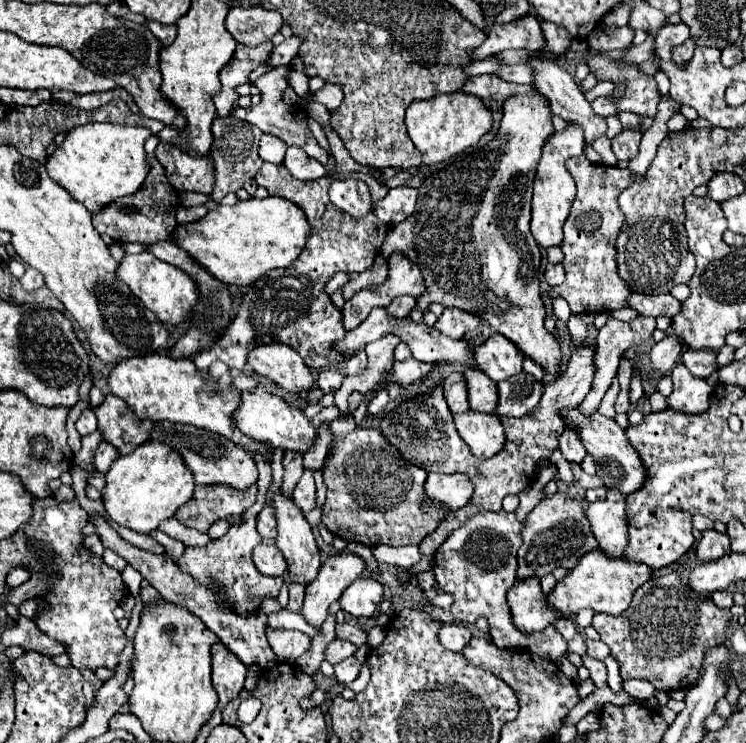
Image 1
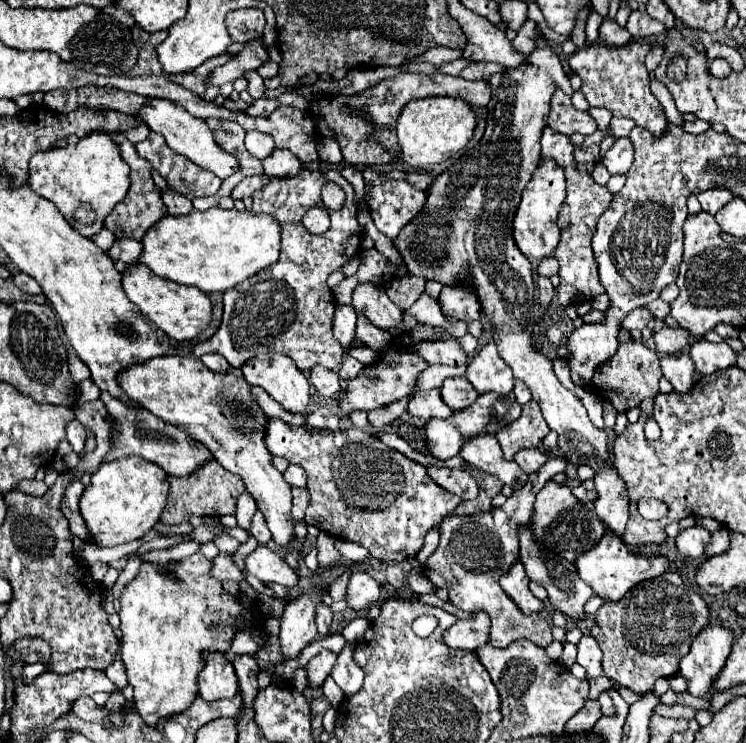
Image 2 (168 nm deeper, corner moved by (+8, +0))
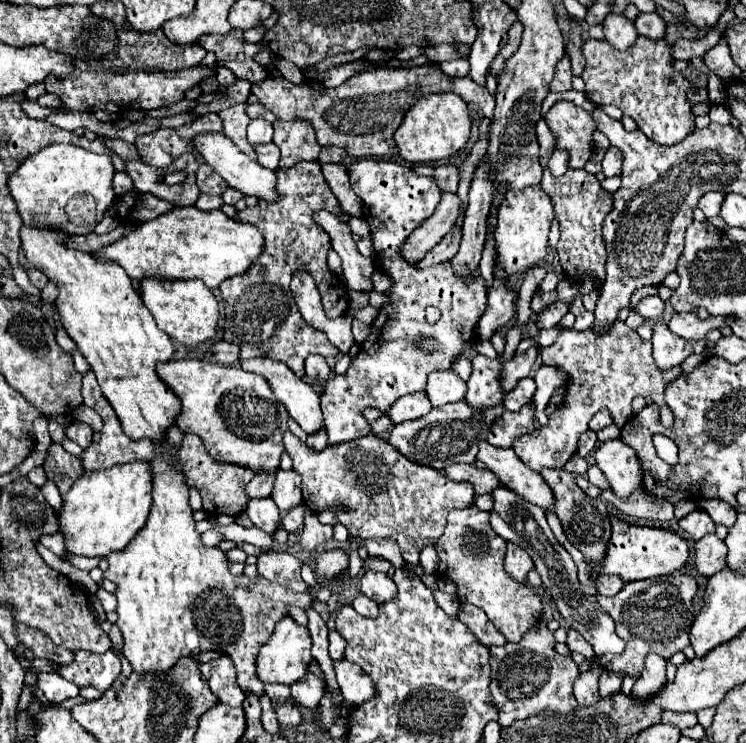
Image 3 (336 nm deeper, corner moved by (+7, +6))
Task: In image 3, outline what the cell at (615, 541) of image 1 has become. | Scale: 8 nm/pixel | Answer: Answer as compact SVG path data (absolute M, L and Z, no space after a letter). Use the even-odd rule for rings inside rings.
M620 437L604 441L596 449L594 459L610 481L614 495L628 497L634 489L640 487L640 459L630 445L624 445L624 441L620 441Z

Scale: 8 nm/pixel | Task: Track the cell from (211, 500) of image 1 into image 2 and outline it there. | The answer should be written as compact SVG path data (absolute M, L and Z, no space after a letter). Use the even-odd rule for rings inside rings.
M215 461L197 469L193 475L169 477L169 483L171 483L171 493L167 499L167 507L161 515L163 525L181 525L183 521L189 521L191 515L215 517L215 519L221 515L233 515L237 497L245 491L243 479L239 479L239 475L231 475Z

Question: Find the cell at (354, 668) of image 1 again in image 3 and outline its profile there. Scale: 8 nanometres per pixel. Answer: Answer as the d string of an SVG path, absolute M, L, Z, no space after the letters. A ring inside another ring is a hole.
M342 659L342 661L334 663L334 671L336 671L336 681L344 695L346 705L358 707L374 697L374 693L376 693L374 683L358 665Z

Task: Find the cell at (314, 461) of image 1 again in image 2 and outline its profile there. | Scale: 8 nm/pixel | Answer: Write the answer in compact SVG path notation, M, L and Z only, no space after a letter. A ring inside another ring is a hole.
M291 463L291 465L287 467L287 471L283 473L283 477L285 477L285 481L287 481L291 487L303 487L305 481L307 481L307 475L305 475L303 467L299 467L299 465L295 465L295 463Z

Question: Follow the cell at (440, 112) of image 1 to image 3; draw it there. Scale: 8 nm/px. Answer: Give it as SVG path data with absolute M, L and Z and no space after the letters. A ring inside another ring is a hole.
M434 93L432 97L422 97L404 115L402 125L394 133L398 153L404 161L418 165L438 159L446 159L458 153L470 137L470 115L466 103L456 97L456 93Z

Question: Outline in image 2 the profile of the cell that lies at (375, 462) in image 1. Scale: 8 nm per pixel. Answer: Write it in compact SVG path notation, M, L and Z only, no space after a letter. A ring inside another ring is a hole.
M269 417L265 443L271 455L285 457L289 463L301 463L301 467L307 471L307 489L311 493L311 503L305 511L305 521L337 539L347 539L363 545L375 559L383 563L395 563L415 557L423 545L427 531L461 503L457 495L451 495L437 487L423 465L407 459L403 453L383 445L375 435L357 427L345 431L317 431L307 429L305 425L293 427L283 419Z

